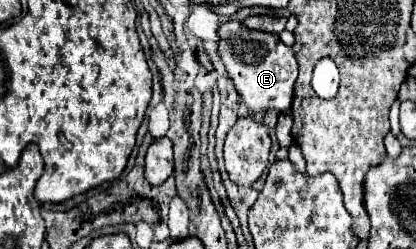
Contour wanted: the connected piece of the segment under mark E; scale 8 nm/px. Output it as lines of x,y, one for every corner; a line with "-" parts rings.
231,20
219,28
219,56
247,108
257,114
265,110
285,112
293,102
293,86
297,80
297,60
289,46
277,34
249,30
243,22

